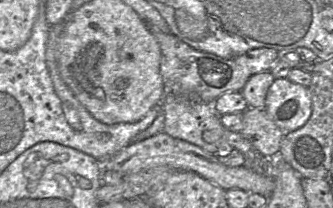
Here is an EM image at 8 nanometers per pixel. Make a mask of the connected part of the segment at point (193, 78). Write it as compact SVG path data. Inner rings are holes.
M153 31L160 46L160 74L164 85L164 96L188 98L195 102L213 103L226 92L240 92L248 79L260 72L270 72L280 57L280 53L271 48L251 49L233 58L222 58L211 53L196 50L171 33Z

